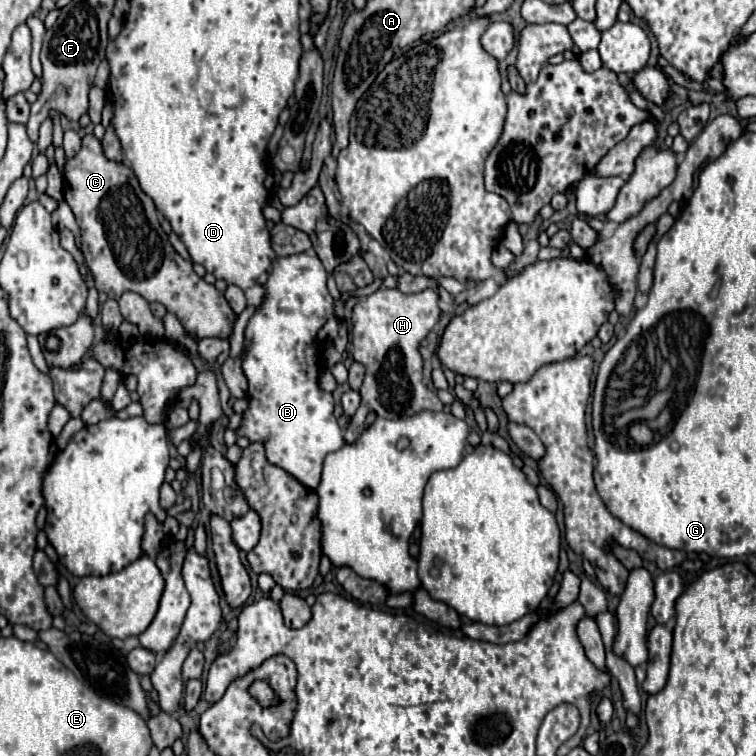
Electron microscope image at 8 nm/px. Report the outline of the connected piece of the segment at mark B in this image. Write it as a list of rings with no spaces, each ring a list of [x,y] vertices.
[[[300,252],[300,254],[294,254],[294,256],[286,256],[286,258],[276,258],[274,264],[270,266],[270,270],[268,270],[268,280],[266,280],[266,284],[264,284],[264,290],[266,290],[264,302],[262,302],[262,306],[254,312],[254,316],[250,318],[250,322],[248,322],[248,326],[246,326],[246,334],[244,334],[244,338],[250,340],[248,346],[246,346],[244,352],[242,352],[242,372],[244,372],[244,376],[246,376],[246,380],[248,380],[248,392],[246,392],[248,410],[244,412],[242,424],[240,424],[240,428],[236,430],[238,436],[246,436],[250,442],[262,442],[262,444],[266,446],[266,458],[268,458],[270,464],[280,466],[280,468],[286,470],[290,476],[294,476],[298,482],[302,482],[302,486],[312,488],[312,490],[314,490],[314,488],[318,486],[318,482],[320,482],[324,456],[326,456],[328,452],[334,452],[334,450],[338,450],[338,448],[342,448],[342,446],[346,444],[346,442],[344,442],[344,436],[342,436],[342,430],[340,430],[340,426],[338,426],[338,422],[336,422],[336,418],[334,418],[334,414],[332,414],[332,412],[334,412],[334,398],[332,398],[330,392],[324,392],[324,390],[320,388],[320,374],[322,374],[322,370],[324,370],[324,358],[322,358],[322,352],[320,352],[320,348],[318,348],[316,336],[318,336],[318,332],[322,330],[322,326],[334,316],[334,300],[332,300],[332,296],[330,296],[330,292],[328,292],[328,288],[326,288],[326,278],[328,278],[328,274],[326,274],[322,262],[318,260],[316,254],[310,254],[310,252]]]

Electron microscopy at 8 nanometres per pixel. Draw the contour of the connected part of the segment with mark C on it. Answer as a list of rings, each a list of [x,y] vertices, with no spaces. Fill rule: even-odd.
[[[92,134],[82,138],[82,150],[64,164],[64,178],[66,178],[66,196],[64,200],[72,208],[76,222],[80,226],[82,236],[82,252],[86,258],[86,264],[94,276],[96,290],[106,292],[108,298],[118,300],[124,292],[136,292],[148,302],[160,302],[166,306],[168,312],[176,314],[182,326],[188,334],[196,338],[210,338],[210,336],[222,336],[228,338],[234,326],[234,312],[228,306],[222,292],[218,292],[214,286],[206,284],[202,278],[196,276],[192,270],[192,262],[184,260],[170,244],[166,232],[162,230],[158,222],[158,212],[150,196],[146,196],[134,178],[132,170],[126,164],[116,164],[104,158],[102,144]]]

